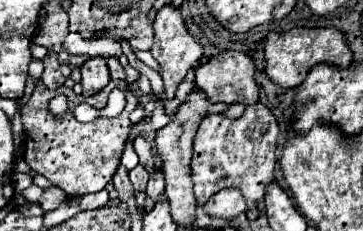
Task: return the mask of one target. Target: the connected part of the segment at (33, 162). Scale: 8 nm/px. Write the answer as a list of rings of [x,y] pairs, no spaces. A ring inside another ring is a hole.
[[[41,80],[35,84],[35,90],[29,98],[29,102],[21,108],[21,120],[23,120],[23,130],[25,130],[25,136],[27,136],[27,142],[25,142],[25,162],[31,166],[31,170],[39,172],[41,176],[45,176],[47,180],[51,180],[53,186],[59,186],[61,190],[65,190],[69,196],[79,196],[79,194],[89,194],[89,192],[99,192],[103,190],[115,170],[119,168],[121,164],[121,154],[123,154],[123,148],[125,148],[125,140],[129,136],[129,130],[131,130],[131,120],[129,120],[129,112],[133,112],[137,108],[137,98],[135,98],[135,92],[127,90],[127,82],[117,82],[117,80],[111,80],[103,90],[99,90],[93,98],[83,98],[73,94],[71,88],[55,88],[55,90],[49,90]],[[113,88],[121,88],[125,90],[127,94],[127,106],[125,110],[115,116],[115,118],[97,118],[89,124],[81,124],[77,122],[75,116],[73,116],[73,110],[81,100],[83,102],[91,102],[95,108],[105,108],[107,104],[107,98],[109,98],[109,92]],[[57,94],[65,94],[67,100],[69,100],[69,110],[65,114],[63,120],[55,120],[51,118],[49,110],[47,110],[47,104],[49,104],[49,98],[57,96]]]

